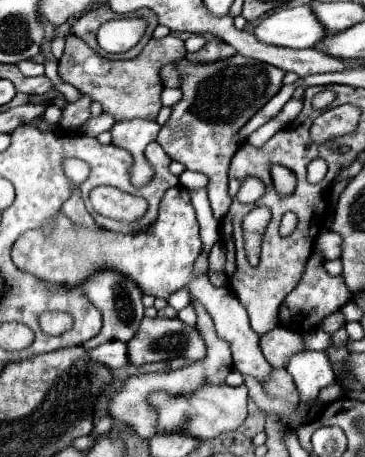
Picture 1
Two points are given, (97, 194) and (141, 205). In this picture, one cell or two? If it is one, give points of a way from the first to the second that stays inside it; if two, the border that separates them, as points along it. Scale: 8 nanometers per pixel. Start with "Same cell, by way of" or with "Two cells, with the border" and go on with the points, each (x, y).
Same cell, by way of (104, 203)

